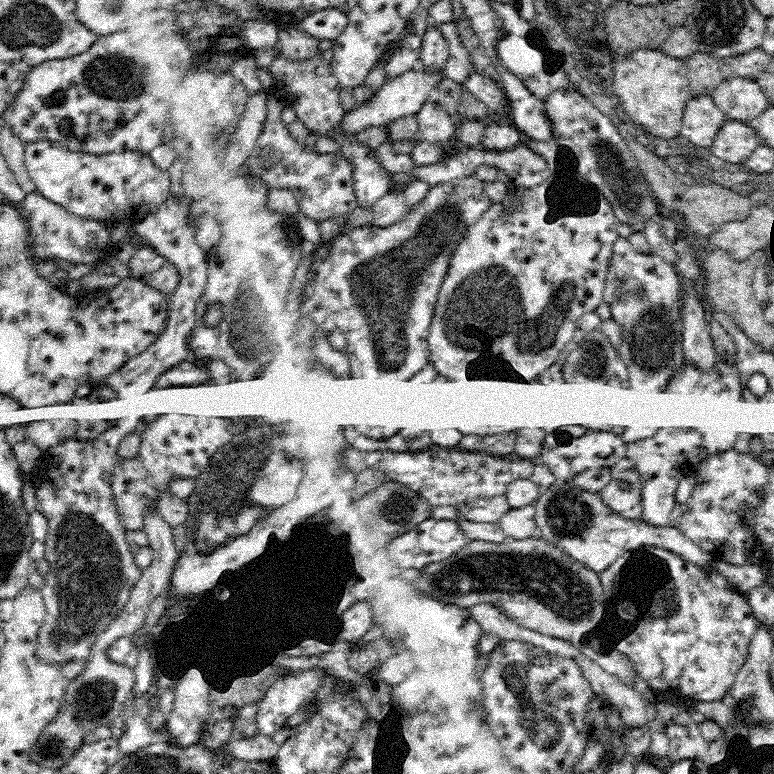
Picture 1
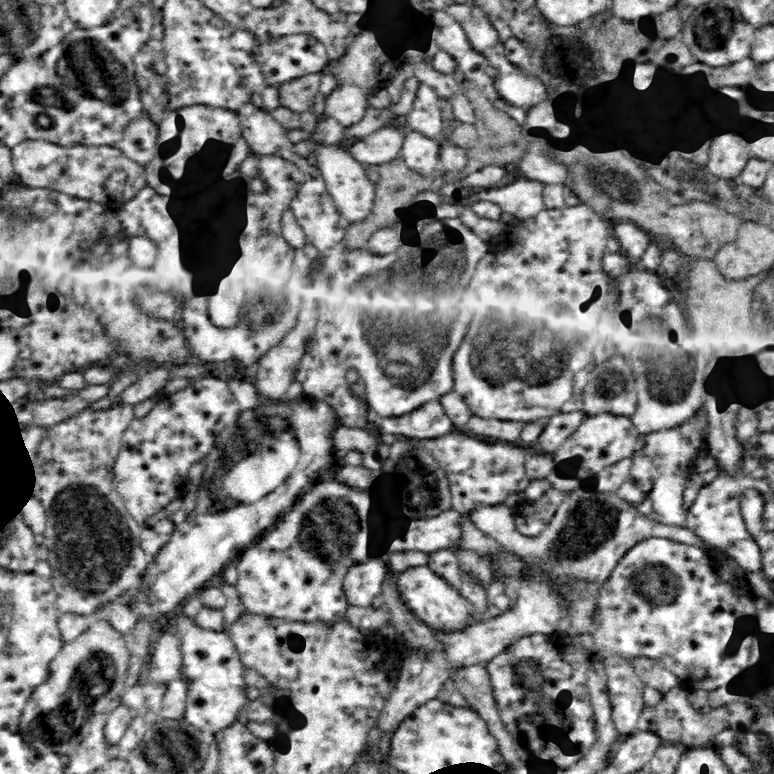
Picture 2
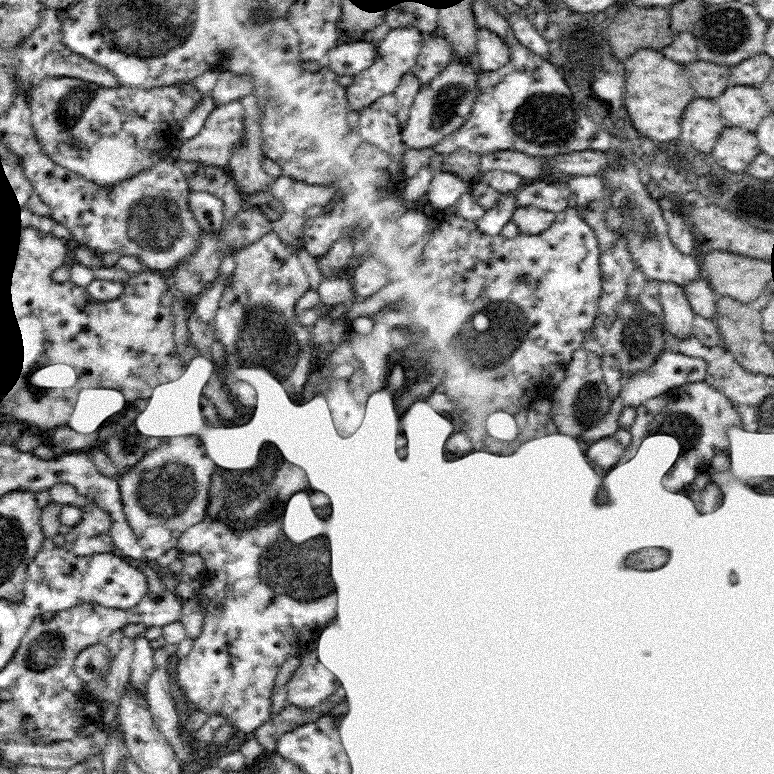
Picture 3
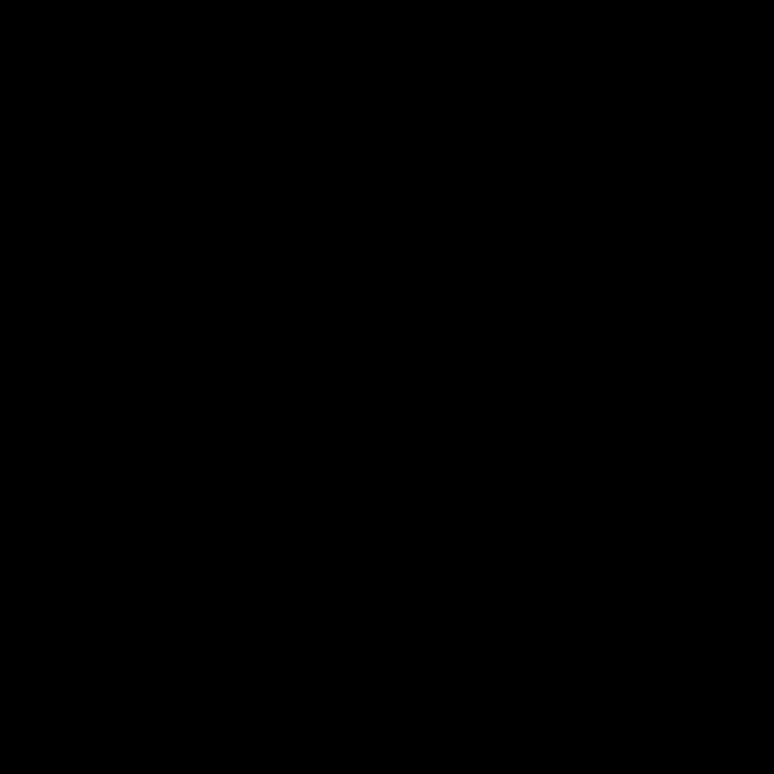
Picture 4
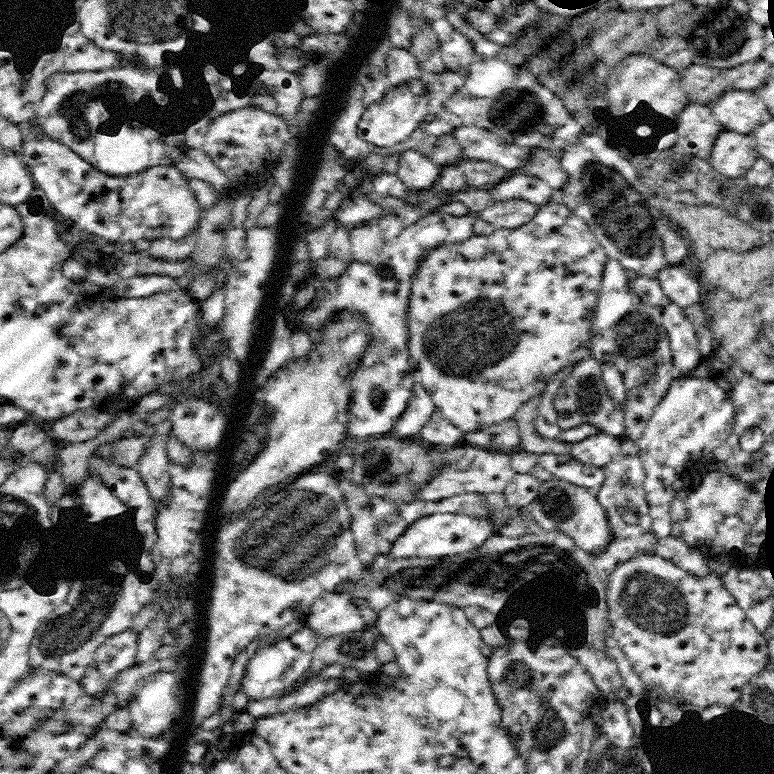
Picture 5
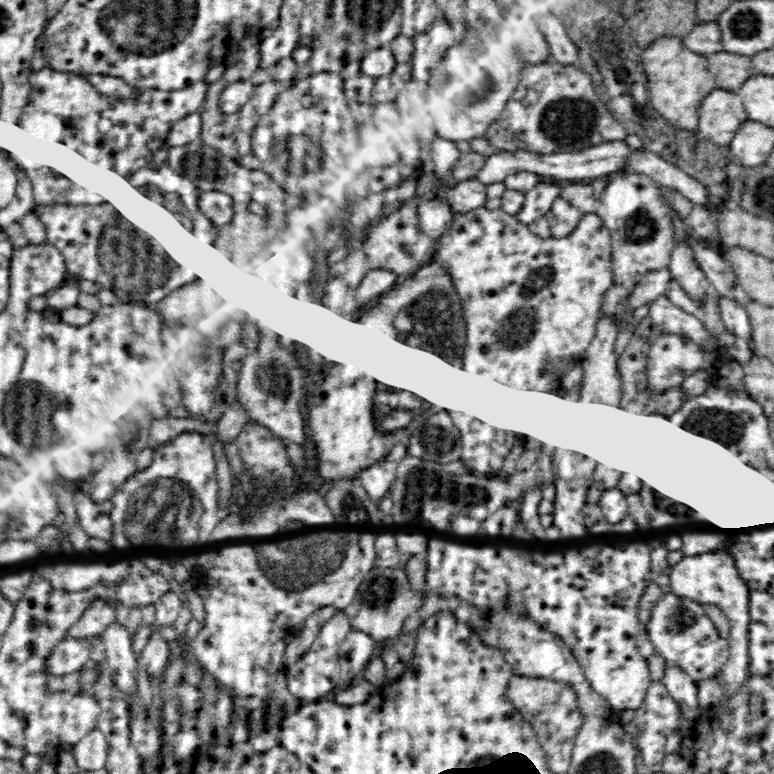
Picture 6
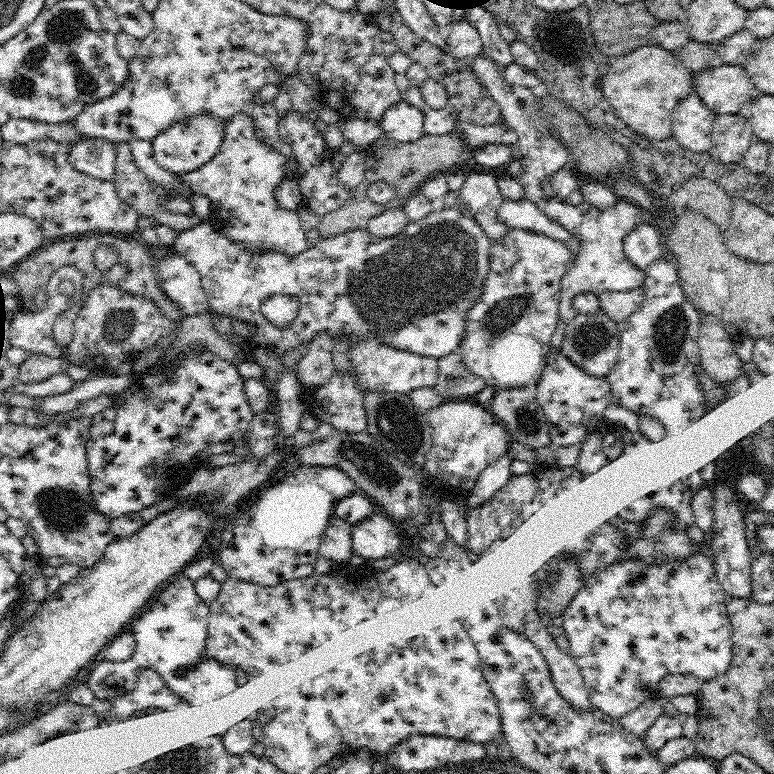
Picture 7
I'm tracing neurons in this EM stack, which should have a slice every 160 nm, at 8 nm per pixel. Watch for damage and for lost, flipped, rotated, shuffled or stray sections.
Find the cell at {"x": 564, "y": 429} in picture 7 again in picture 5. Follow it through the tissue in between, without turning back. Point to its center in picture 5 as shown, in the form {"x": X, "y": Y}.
{"x": 599, "y": 451}

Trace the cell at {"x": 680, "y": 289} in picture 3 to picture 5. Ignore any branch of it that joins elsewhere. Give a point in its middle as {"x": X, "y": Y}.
{"x": 682, "y": 337}

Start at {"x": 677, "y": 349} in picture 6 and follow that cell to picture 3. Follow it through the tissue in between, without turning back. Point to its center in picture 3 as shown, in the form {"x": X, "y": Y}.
{"x": 671, "y": 370}

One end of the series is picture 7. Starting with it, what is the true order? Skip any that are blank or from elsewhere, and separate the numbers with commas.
7, 2, 1, 5, 3, 6

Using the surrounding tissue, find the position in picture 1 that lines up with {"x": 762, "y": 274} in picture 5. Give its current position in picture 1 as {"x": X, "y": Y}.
{"x": 762, "y": 247}

